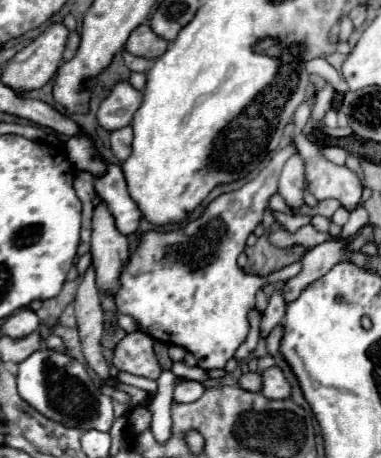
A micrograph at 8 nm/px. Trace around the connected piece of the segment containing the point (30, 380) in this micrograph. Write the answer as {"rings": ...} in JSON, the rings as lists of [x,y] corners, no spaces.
{"rings":[[[49,348],[35,350],[19,364],[17,372],[19,396],[29,402],[43,416],[61,422],[65,426],[81,426],[83,430],[101,430],[109,432],[115,416],[111,398],[99,392],[99,386],[89,378],[85,366],[67,356],[65,352],[53,352]]]}

